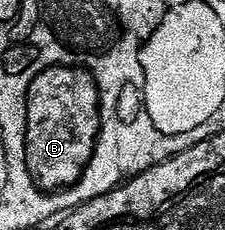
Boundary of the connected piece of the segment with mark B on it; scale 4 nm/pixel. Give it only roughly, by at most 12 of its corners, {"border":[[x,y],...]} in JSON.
{"border":[[49,67],[23,99],[25,164],[40,191],[83,177],[101,136],[84,67]]}

